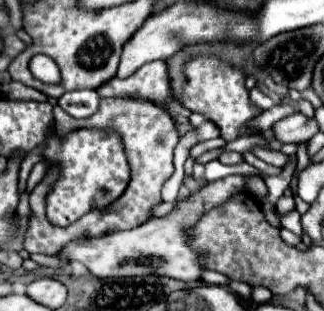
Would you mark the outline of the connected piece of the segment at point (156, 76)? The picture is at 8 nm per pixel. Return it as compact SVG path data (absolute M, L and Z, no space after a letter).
M153 61L139 67L129 79L111 79L97 89L101 97L117 99L141 99L159 107L169 107L171 97L171 79L165 61Z

